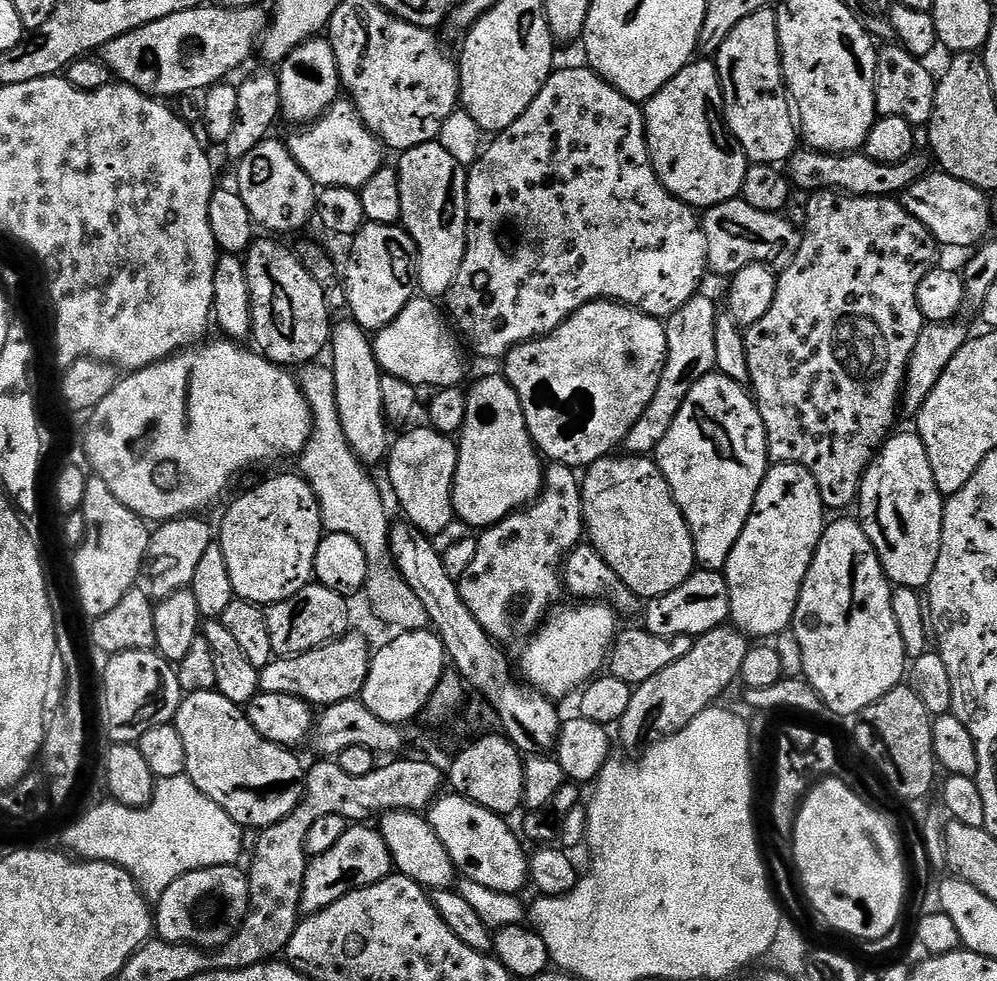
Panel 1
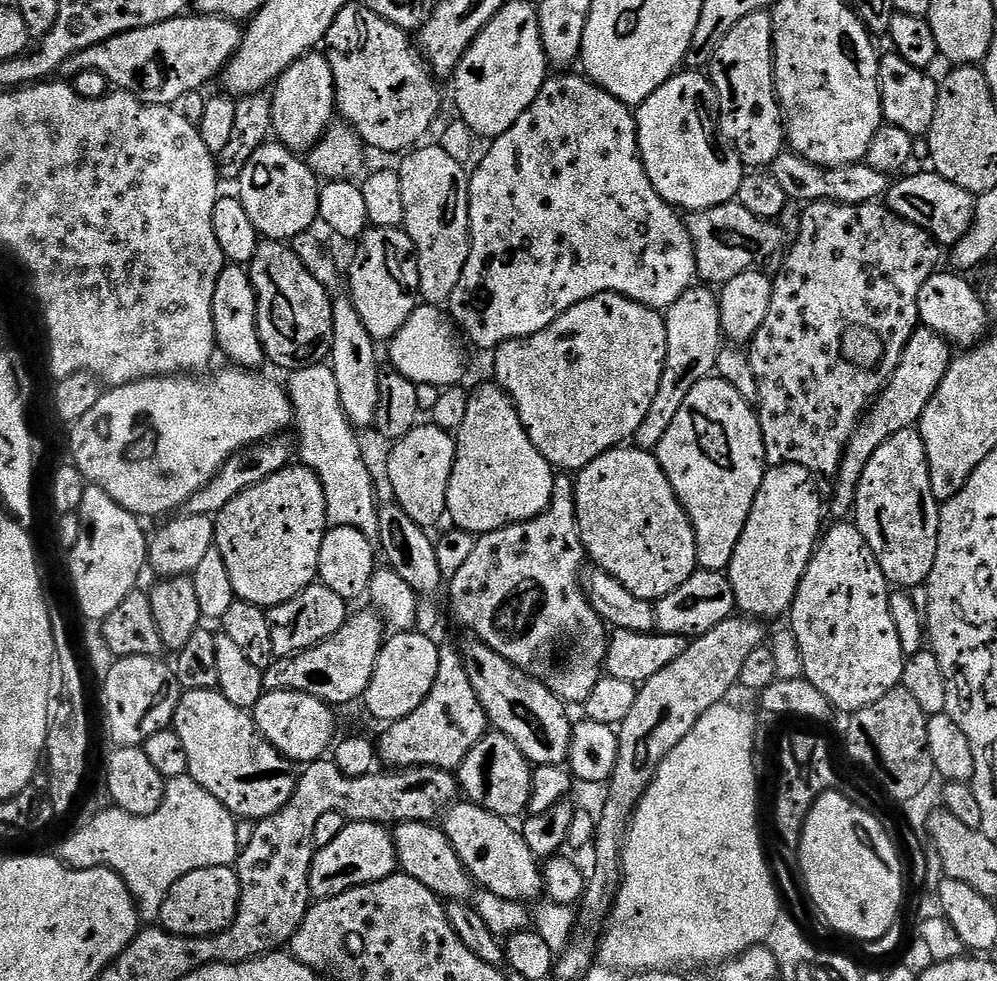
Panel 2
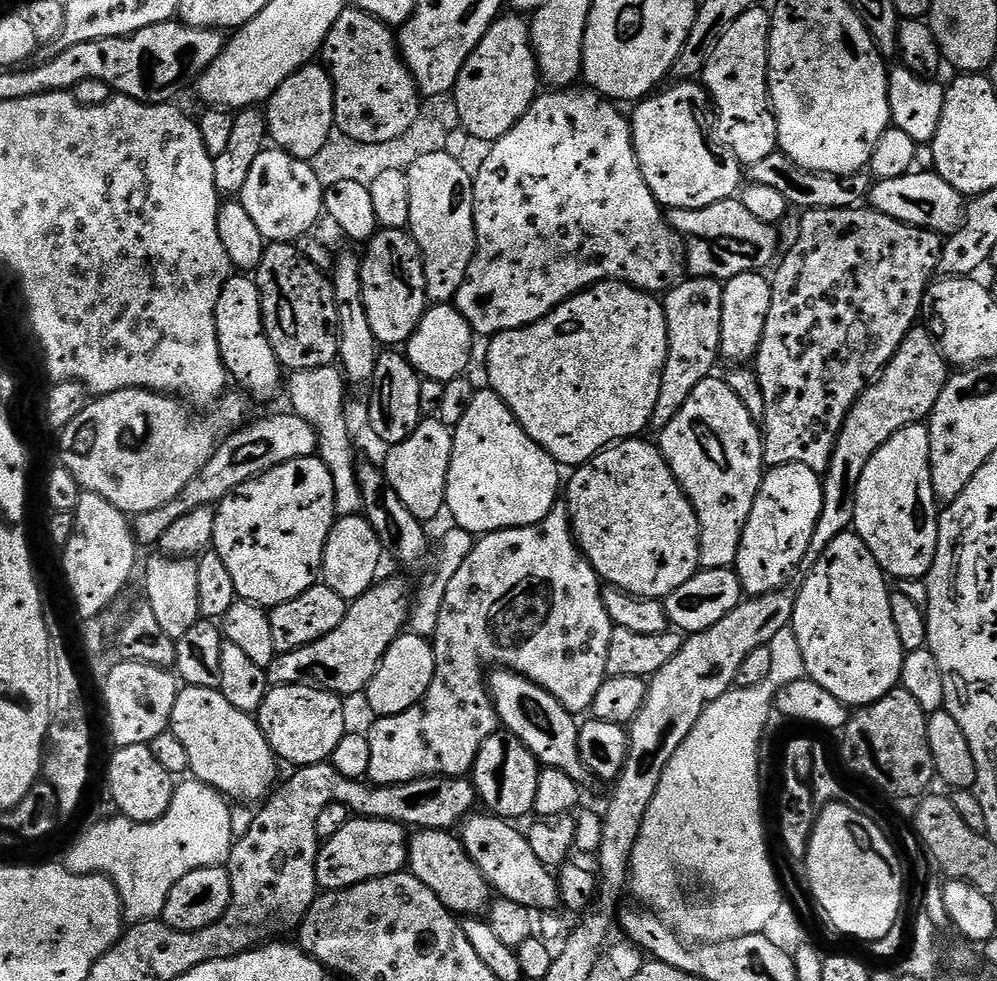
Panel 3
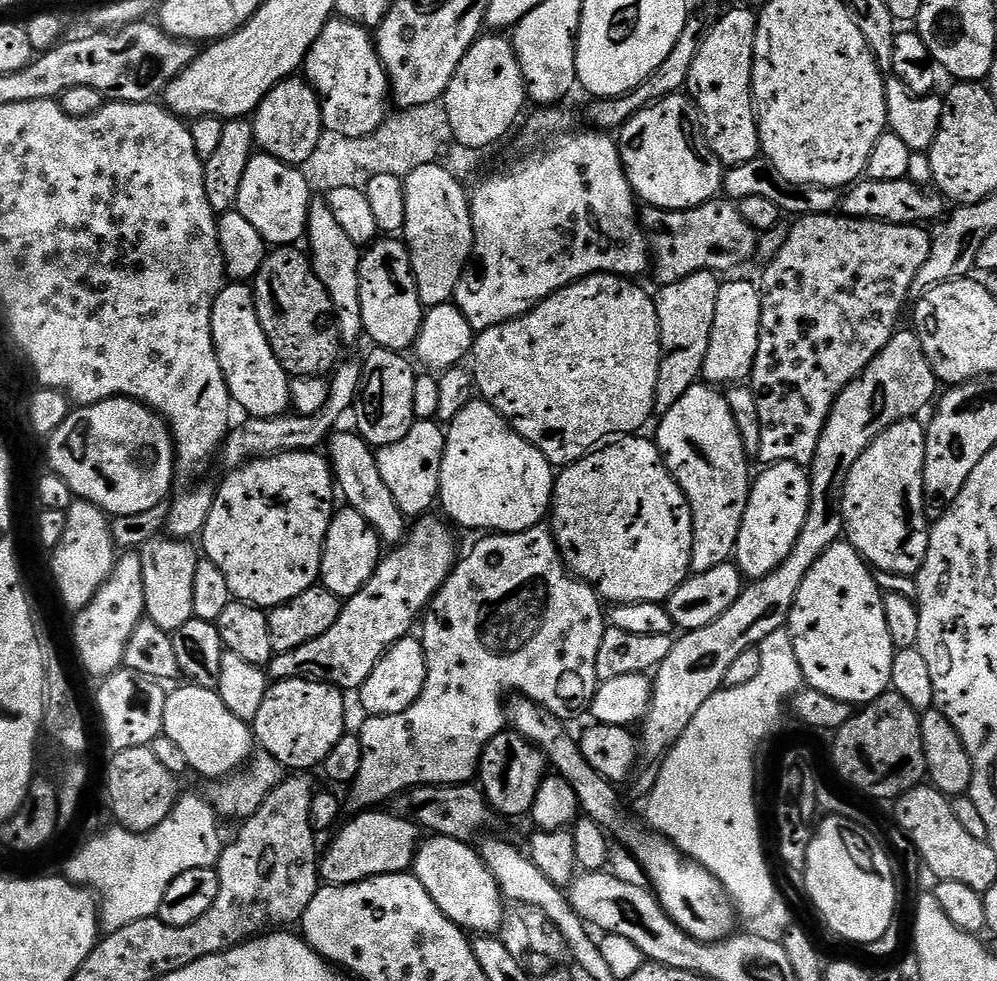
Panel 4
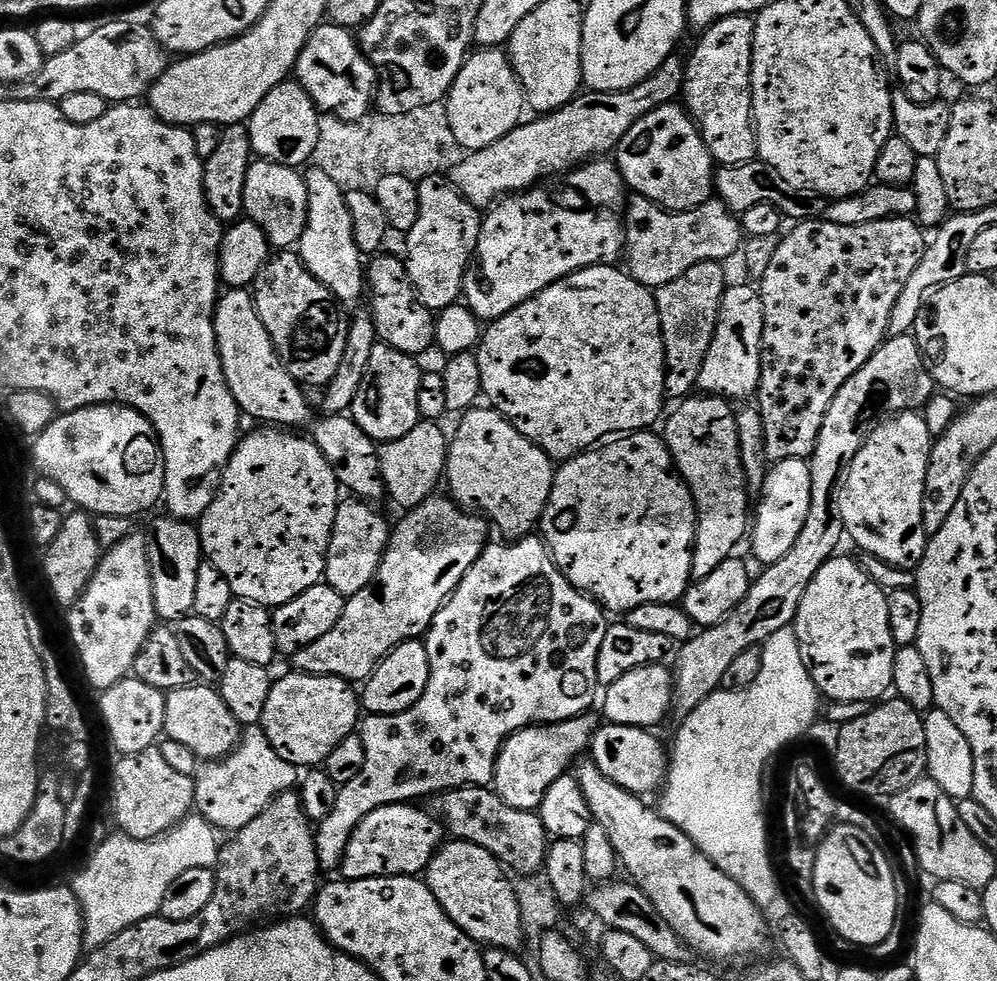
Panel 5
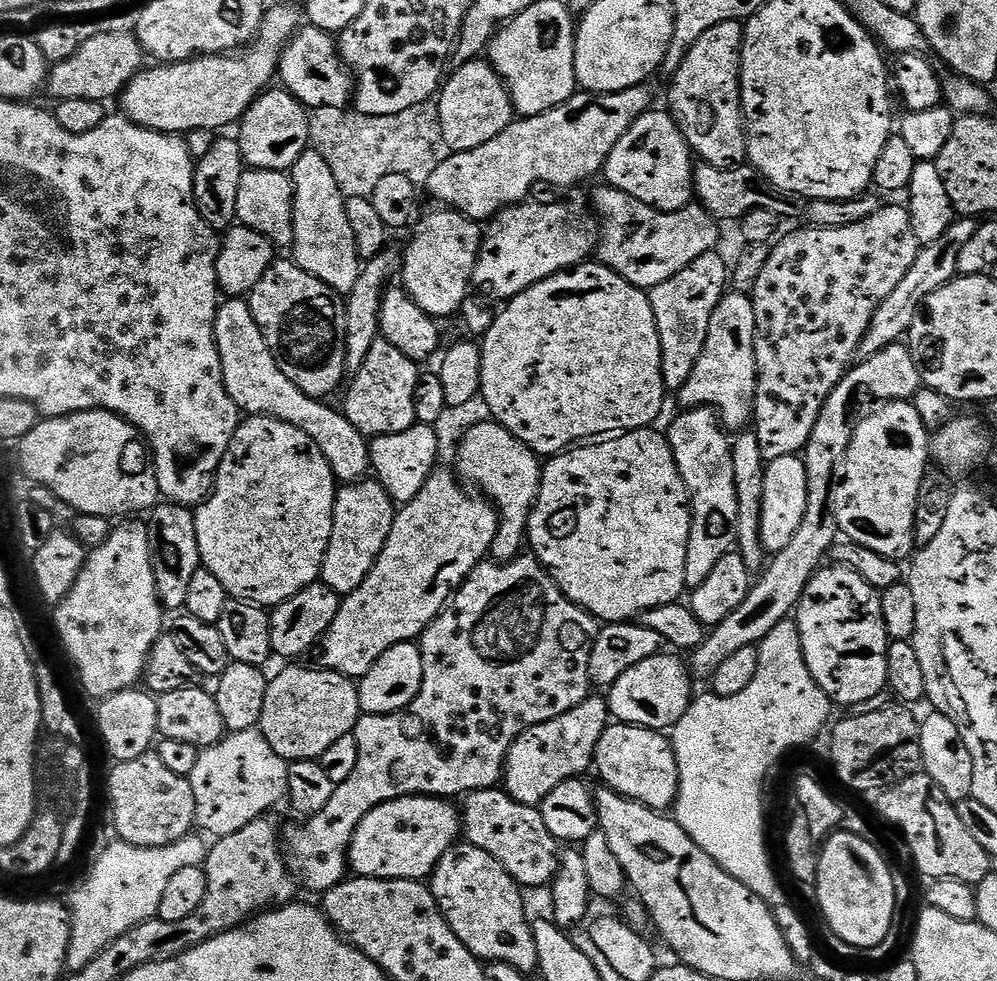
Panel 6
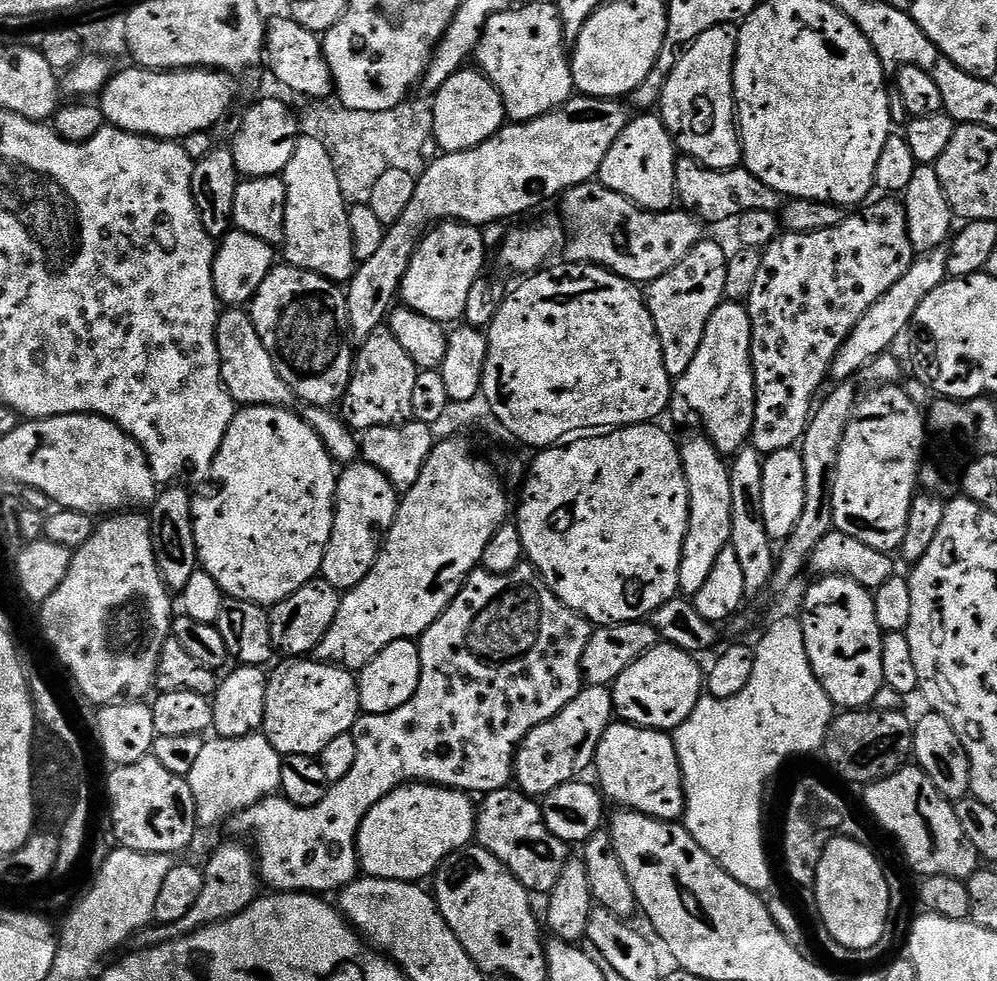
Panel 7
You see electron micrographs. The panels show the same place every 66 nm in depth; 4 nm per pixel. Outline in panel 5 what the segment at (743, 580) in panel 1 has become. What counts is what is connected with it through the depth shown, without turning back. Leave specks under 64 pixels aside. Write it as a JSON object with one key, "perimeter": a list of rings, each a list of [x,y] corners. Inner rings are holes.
{"perimeter":[[[781,460],[771,465],[768,477],[764,480],[764,489],[760,492],[760,501],[756,504],[756,521],[751,521],[752,552],[767,566],[778,562],[798,542],[798,534],[802,534],[802,526],[806,522],[806,514],[810,510],[812,497],[812,479],[808,469],[809,461]]]}

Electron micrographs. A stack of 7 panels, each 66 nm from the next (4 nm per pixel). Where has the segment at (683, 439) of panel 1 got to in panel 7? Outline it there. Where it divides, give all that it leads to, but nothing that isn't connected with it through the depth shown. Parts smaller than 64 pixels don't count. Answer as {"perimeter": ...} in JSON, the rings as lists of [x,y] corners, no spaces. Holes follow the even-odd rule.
{"perimeter":[[[703,434],[681,443],[679,450],[688,487],[688,529],[680,559],[680,592],[685,597],[695,598],[698,590],[706,586],[706,578],[710,578],[710,570],[714,570],[718,554],[722,554],[731,541],[731,474],[725,457]]]}

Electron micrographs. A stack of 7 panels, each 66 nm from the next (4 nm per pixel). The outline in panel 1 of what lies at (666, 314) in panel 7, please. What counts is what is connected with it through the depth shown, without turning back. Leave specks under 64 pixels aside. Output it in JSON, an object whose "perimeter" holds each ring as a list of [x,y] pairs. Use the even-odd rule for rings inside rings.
{"perimeter":[[[697,294],[679,308],[672,316],[667,317],[668,357],[658,382],[658,390],[654,390],[654,398],[646,410],[642,410],[642,418],[634,422],[634,426],[626,434],[623,447],[634,456],[648,456],[655,453],[656,448],[666,438],[666,430],[674,426],[674,418],[678,418],[678,410],[682,410],[682,402],[686,402],[686,394],[702,377],[709,375],[716,367],[714,358],[714,330],[718,309],[710,297]]]}

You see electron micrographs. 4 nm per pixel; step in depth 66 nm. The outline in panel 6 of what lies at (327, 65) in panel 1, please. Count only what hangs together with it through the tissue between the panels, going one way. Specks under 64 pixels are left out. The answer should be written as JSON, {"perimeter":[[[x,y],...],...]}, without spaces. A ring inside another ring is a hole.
{"perimeter":[[[265,90],[247,108],[244,117],[238,121],[240,152],[249,169],[261,168],[275,172],[288,172],[298,158],[309,147],[309,113],[300,101],[283,90]]]}

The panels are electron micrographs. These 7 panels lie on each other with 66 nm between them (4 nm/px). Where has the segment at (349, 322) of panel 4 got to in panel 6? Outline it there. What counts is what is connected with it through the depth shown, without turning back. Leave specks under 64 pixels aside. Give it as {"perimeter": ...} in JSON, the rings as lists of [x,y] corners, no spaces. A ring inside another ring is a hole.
{"perimeter":[[[305,150],[290,170],[292,177],[292,243],[291,259],[306,274],[318,278],[338,294],[354,290],[362,267],[362,257],[356,251],[356,231],[348,215],[338,182],[326,166],[326,160],[315,150]]]}

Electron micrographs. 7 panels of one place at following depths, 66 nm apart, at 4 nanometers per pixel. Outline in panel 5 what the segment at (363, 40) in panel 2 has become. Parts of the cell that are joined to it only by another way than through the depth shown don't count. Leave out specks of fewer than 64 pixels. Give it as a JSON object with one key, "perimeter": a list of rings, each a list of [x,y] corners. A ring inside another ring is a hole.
{"perimeter":[[[324,22],[312,31],[308,44],[297,57],[294,80],[321,113],[331,114],[337,120],[354,122],[363,120],[373,107],[378,72],[364,59],[364,53],[349,29]]]}

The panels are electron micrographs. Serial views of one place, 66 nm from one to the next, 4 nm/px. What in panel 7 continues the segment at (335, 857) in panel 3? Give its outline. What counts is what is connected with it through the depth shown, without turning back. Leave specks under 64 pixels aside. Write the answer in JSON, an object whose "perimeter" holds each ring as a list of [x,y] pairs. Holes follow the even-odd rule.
{"perimeter":[[[423,782],[401,784],[399,788],[395,788],[390,794],[386,794],[386,798],[382,798],[368,811],[366,818],[360,824],[360,833],[356,836],[356,854],[363,875],[377,876],[383,880],[407,880],[409,882],[423,881],[423,876],[431,877],[447,856],[451,856],[453,852],[459,852],[460,849],[469,847],[473,843],[476,835],[476,813],[478,808],[475,803],[472,805],[472,800],[473,797],[467,792],[457,792],[455,788],[442,788],[439,784],[425,784]]]}

